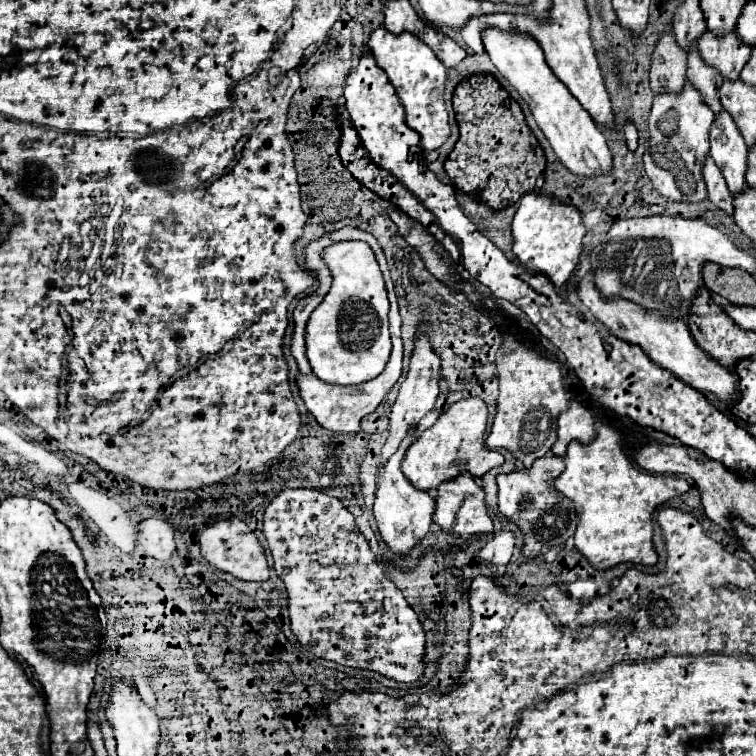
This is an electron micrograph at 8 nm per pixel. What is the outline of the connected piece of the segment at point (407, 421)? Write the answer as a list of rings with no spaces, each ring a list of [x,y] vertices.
[[[420,332],[418,338],[416,338],[412,360],[410,360],[410,372],[408,372],[406,380],[402,382],[400,392],[398,392],[398,400],[392,406],[392,412],[390,412],[390,436],[388,436],[386,444],[382,446],[382,454],[380,454],[380,464],[382,466],[398,450],[398,446],[406,438],[408,430],[416,428],[418,422],[434,408],[434,402],[436,402],[436,398],[440,394],[438,382],[440,382],[440,358],[434,354],[428,336],[424,332]]]

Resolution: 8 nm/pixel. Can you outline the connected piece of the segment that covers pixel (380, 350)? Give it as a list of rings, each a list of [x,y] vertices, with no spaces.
[[[338,242],[324,250],[324,262],[332,272],[332,288],[308,320],[306,358],[312,372],[328,384],[368,382],[386,368],[392,350],[382,272],[366,242]]]

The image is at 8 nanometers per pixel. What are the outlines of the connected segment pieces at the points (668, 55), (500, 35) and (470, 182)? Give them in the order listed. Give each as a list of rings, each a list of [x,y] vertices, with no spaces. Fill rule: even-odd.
[[[672,32],[660,34],[650,62],[650,86],[656,94],[680,92],[686,82],[686,52],[680,50]]]
[[[496,28],[482,30],[484,50],[498,68],[498,72],[518,90],[518,94],[528,102],[538,126],[546,134],[550,146],[554,148],[560,162],[580,176],[600,176],[610,174],[612,154],[606,144],[604,134],[596,128],[592,116],[582,108],[582,104],[570,94],[570,90],[552,74],[550,66],[544,60],[540,44],[524,32],[504,32]]]
[[[492,74],[468,76],[456,86],[452,104],[460,126],[460,140],[448,156],[444,168],[454,186],[486,202],[494,210],[512,206],[526,192],[540,192],[546,168],[544,150],[534,140],[534,134],[528,128],[522,108],[516,100],[516,114],[512,114],[512,98],[498,84],[498,80]]]

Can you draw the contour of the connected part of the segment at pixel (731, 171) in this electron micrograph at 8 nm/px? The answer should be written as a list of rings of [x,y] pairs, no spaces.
[[[726,110],[714,118],[710,128],[710,156],[714,158],[716,166],[720,166],[732,194],[746,188],[744,174],[748,146]]]

